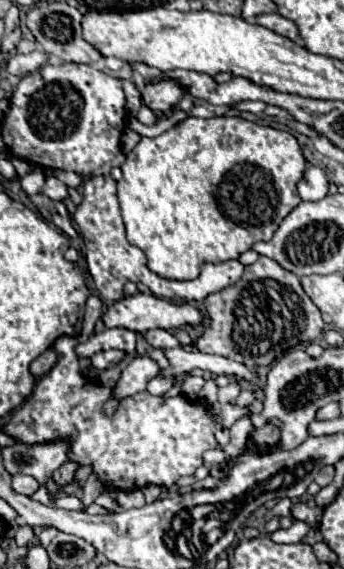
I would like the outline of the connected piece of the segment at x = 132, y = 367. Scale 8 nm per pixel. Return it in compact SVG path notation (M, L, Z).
M136 356L122 372L120 382L114 386L114 400L104 404L106 414L114 414L116 400L146 390L146 384L160 372L160 366L150 356Z

